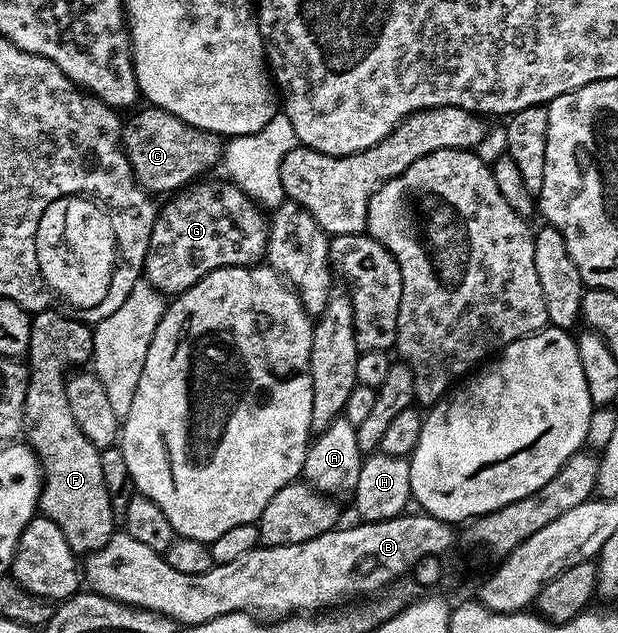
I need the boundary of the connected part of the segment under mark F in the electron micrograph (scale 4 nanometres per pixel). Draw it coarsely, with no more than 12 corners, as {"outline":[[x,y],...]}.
{"outline":[[31,320],[24,420],[38,510],[76,555],[118,530],[100,450],[67,400],[93,327]]}

